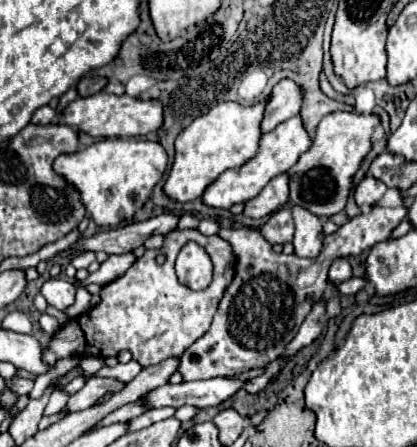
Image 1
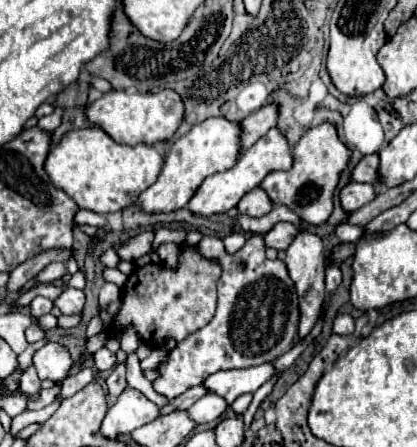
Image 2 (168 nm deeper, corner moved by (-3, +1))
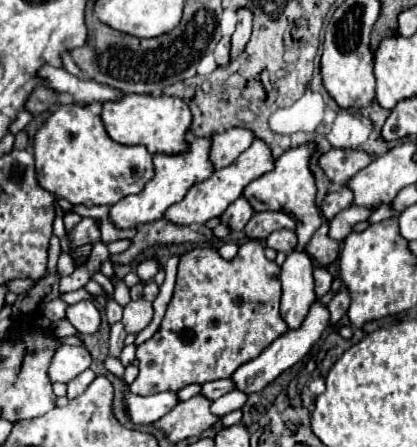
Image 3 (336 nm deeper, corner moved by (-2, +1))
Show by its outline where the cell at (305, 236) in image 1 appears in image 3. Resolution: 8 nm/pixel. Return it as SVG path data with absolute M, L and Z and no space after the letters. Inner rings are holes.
M293 251L287 255L281 267L281 285L281 319L289 329L299 329L309 307L317 299L313 293L313 263L305 251Z

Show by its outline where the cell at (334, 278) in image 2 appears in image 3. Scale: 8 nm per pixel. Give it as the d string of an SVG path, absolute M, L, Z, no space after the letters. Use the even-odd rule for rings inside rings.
M315 267L315 271L313 271L313 279L315 279L315 295L321 299L321 297L331 289L331 281L333 281L333 277L329 275L327 269L323 269L323 267Z

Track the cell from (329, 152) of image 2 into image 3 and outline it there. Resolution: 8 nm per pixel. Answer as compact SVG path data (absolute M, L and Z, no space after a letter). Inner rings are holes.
M301 145L301 147L295 147L295 149L289 149L285 151L279 159L275 159L275 167L261 175L259 179L251 181L245 191L243 191L243 197L251 203L253 207L253 199L263 203L267 209L271 211L285 211L287 215L291 215L295 221L297 221L297 227L295 227L295 233L297 233L297 247L295 251L303 251L307 241L311 239L311 235L321 227L323 219L321 219L321 213L315 205L315 179L309 171L309 157L313 153L313 145Z

